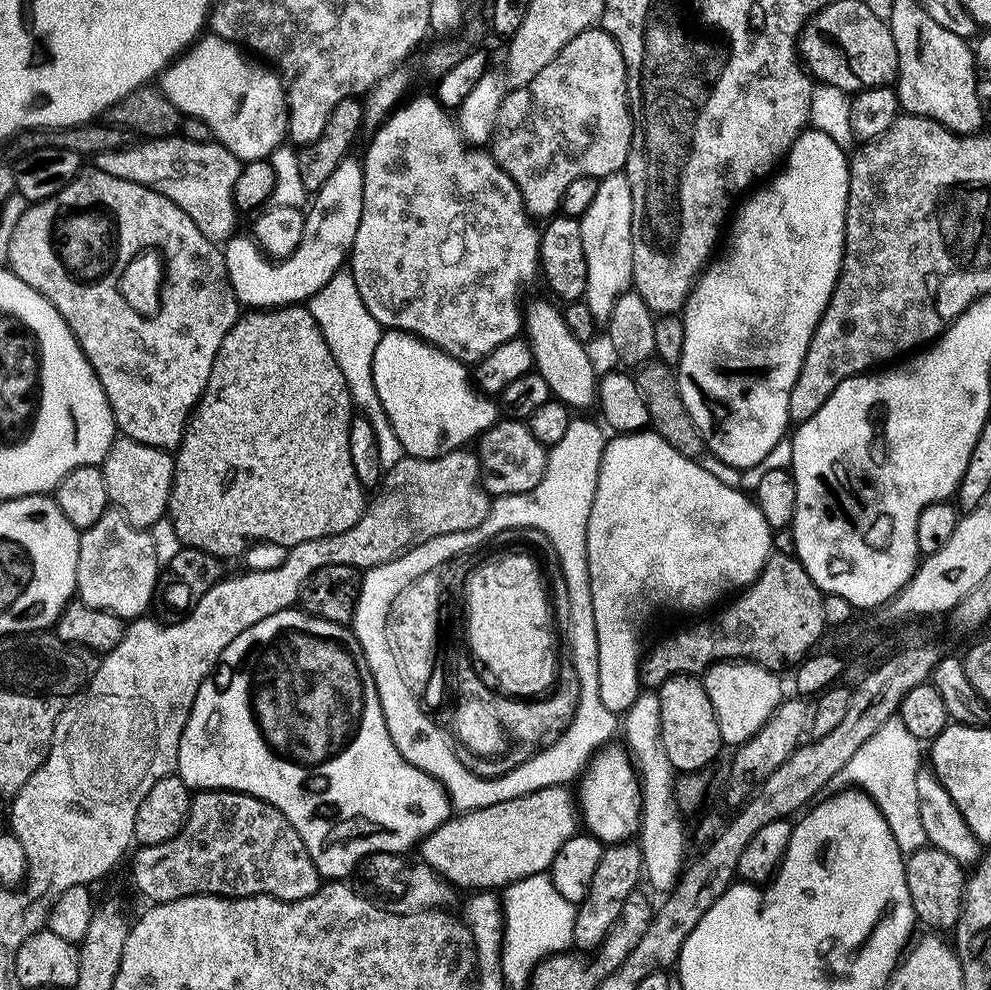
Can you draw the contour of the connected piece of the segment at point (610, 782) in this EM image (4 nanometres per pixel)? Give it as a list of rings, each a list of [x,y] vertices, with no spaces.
[[[605,746],[588,761],[588,767],[584,769],[579,777],[580,796],[578,792],[578,812],[582,817],[589,833],[604,841],[605,845],[628,842],[637,835],[640,827],[640,781],[638,773],[632,763],[632,757],[628,755],[623,747]]]

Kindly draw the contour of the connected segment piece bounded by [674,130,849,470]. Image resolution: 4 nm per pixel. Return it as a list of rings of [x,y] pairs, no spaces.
[[[815,130],[801,132],[796,141],[792,143],[792,149],[788,151],[786,163],[767,181],[768,188],[757,187],[747,197],[749,200],[741,208],[739,205],[735,209],[730,220],[732,233],[728,236],[728,245],[725,246],[724,253],[722,253],[722,248],[719,253],[720,260],[719,256],[713,259],[708,267],[696,277],[696,285],[692,288],[692,293],[683,306],[682,319],[688,333],[686,334],[686,346],[682,346],[682,358],[674,368],[679,392],[682,394],[687,413],[698,427],[707,451],[709,453],[712,451],[722,463],[736,468],[735,470],[755,468],[758,462],[762,458],[766,458],[766,454],[774,448],[775,442],[782,440],[787,433],[785,432],[786,426],[789,427],[790,424],[790,390],[793,389],[794,382],[797,380],[798,370],[801,369],[813,330],[820,321],[826,305],[829,304],[836,279],[840,277],[840,263],[844,257],[844,219],[848,205],[848,162],[849,157],[846,155],[845,149],[840,148],[838,142],[834,142],[834,138]]]

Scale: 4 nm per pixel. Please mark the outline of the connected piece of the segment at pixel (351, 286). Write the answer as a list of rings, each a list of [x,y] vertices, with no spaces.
[[[341,270],[307,301],[308,313],[316,319],[322,334],[326,338],[326,346],[330,346],[330,354],[334,354],[334,362],[338,362],[338,370],[342,370],[342,378],[346,378],[346,386],[352,395],[352,403],[374,426],[378,438],[378,458],[385,469],[393,468],[398,460],[406,455],[402,442],[398,442],[398,434],[388,421],[386,410],[378,398],[378,390],[374,390],[374,346],[378,346],[382,329],[380,324],[366,310],[362,297],[358,294],[354,278],[348,270]]]

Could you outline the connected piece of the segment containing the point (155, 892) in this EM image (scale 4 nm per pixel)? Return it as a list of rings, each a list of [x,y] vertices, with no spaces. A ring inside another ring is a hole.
[[[197,791],[190,802],[182,830],[166,842],[139,845],[131,853],[131,858],[132,880],[137,890],[152,904],[187,896],[273,896],[279,900],[301,900],[314,895],[322,883],[319,870],[314,866],[298,830],[290,826],[286,814],[245,792]]]

